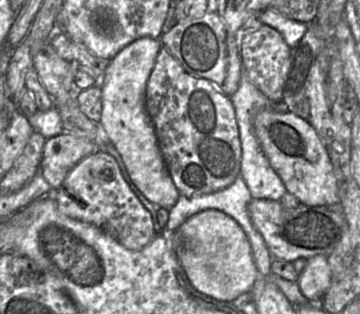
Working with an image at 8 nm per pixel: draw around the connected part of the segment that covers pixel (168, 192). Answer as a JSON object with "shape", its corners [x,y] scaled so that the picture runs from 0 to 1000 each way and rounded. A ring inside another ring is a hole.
{"shape":[[[392,118],[350,143],[303,194],[275,258],[283,296],[275,395],[292,443],[336,494],[375,592],[419,646],[469,669],[492,643],[500,611],[472,564],[403,338],[408,258],[447,150],[444,121]]]}

